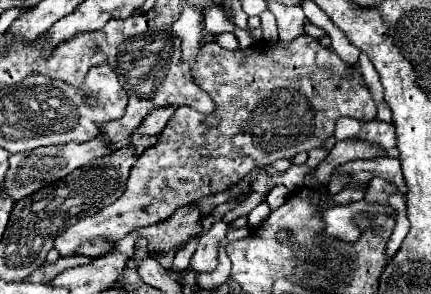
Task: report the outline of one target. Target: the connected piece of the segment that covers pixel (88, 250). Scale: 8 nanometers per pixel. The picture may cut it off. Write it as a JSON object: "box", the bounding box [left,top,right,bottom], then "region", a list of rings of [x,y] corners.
{"box":[77,240,113,258],"region":[[[95,240],[95,242],[85,242],[77,254],[83,254],[83,256],[91,256],[91,258],[97,258],[105,252],[111,252],[113,248],[113,242],[107,242],[107,240]]]}

